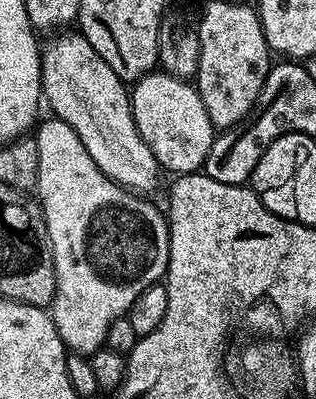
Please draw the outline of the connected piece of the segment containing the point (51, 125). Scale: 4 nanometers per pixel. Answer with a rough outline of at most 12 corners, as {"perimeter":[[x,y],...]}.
{"perimeter":[[49,116],[36,197],[66,351],[169,268],[169,223]]}

